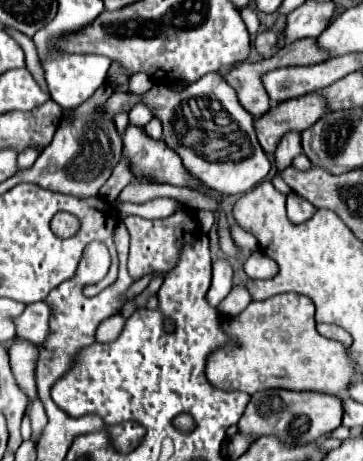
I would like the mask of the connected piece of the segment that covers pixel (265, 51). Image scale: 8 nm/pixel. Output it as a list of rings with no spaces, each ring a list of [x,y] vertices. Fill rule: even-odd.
[[[270,30],[268,34],[258,34],[256,38],[256,48],[262,54],[262,58],[270,58],[272,52],[276,50],[276,42],[278,42],[278,32]]]

